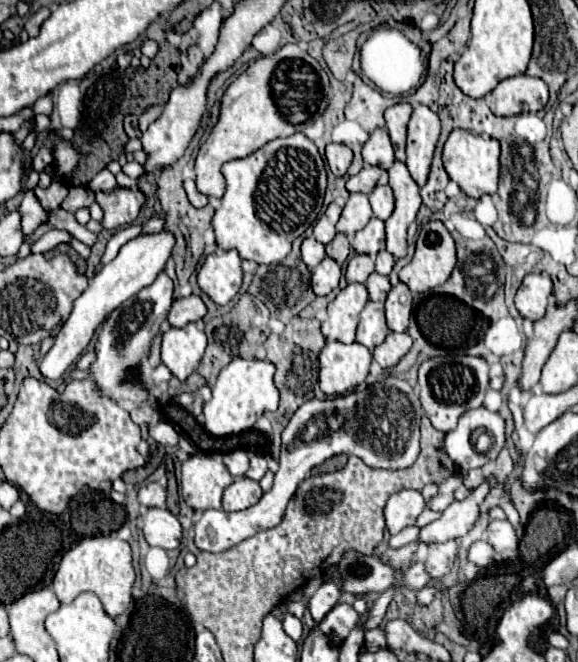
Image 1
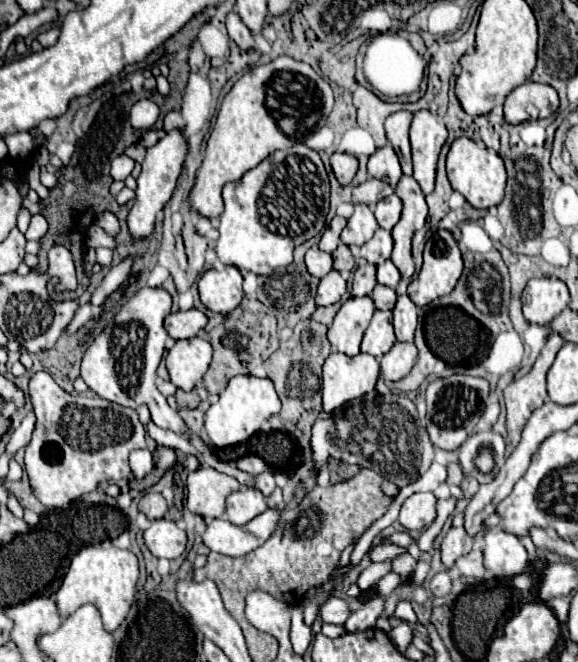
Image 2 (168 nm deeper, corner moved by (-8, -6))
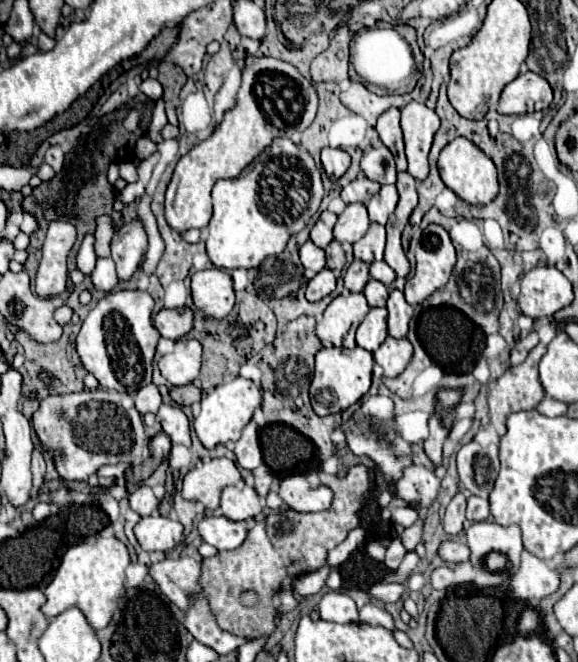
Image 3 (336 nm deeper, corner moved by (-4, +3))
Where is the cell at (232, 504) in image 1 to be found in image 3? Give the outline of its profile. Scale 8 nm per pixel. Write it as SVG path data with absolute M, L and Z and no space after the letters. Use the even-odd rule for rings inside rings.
M237 483L221 493L221 513L231 521L245 521L263 511L263 501L253 487Z

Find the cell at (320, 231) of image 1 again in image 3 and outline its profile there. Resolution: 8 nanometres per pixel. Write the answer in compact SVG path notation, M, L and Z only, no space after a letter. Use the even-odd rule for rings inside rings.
M323 211L321 213L319 221L311 229L311 241L317 247L325 249L333 241L333 225L335 225L335 221L337 221L335 213L331 213L331 211Z

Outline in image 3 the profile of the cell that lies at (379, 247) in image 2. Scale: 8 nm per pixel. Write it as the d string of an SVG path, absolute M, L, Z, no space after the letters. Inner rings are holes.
M371 223L369 231L353 245L355 259L361 259L365 263L381 261L383 249L385 249L385 227L377 223Z

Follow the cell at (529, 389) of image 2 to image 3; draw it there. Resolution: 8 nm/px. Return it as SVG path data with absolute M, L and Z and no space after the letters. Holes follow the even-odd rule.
M539 343L521 365L509 367L489 391L489 417L499 435L505 433L505 419L509 411L535 409L535 405L543 399L545 391L537 379L537 363L543 353L545 345Z

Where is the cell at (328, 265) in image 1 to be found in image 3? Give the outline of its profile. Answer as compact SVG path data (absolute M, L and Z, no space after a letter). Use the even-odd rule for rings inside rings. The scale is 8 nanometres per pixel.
M323 269L323 271L319 271L311 281L309 281L309 285L307 285L307 293L305 293L305 297L307 297L307 301L321 301L323 297L327 297L331 291L335 291L335 275L333 275L333 271L331 269Z

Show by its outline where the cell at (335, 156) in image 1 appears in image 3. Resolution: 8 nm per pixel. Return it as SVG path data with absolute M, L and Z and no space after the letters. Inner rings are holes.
M325 147L321 151L321 165L331 181L337 181L349 169L349 163L351 163L351 157L343 149Z

